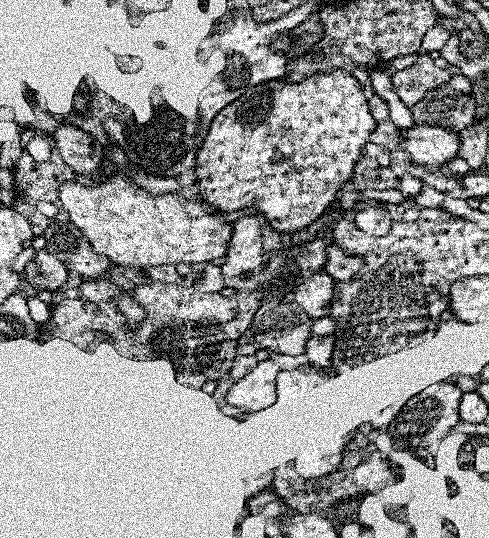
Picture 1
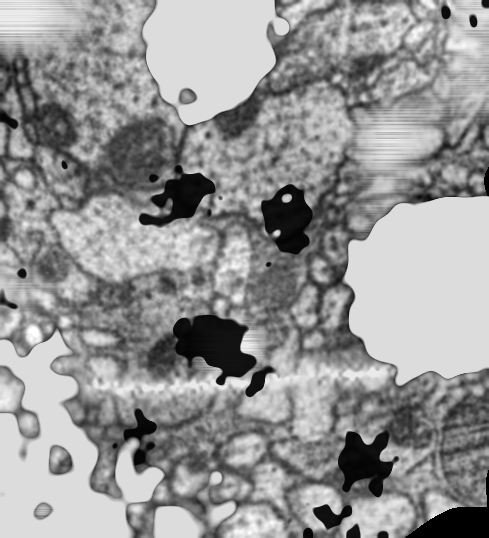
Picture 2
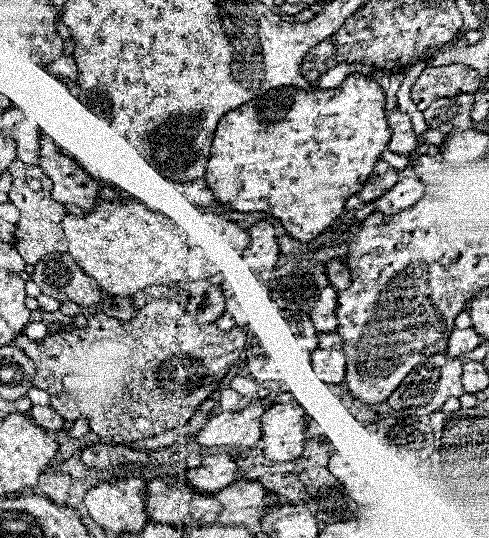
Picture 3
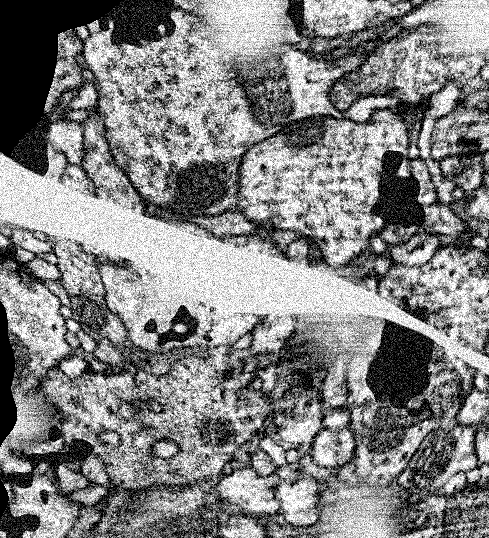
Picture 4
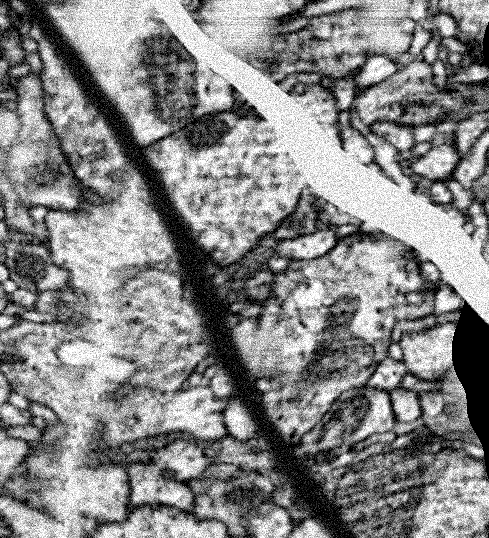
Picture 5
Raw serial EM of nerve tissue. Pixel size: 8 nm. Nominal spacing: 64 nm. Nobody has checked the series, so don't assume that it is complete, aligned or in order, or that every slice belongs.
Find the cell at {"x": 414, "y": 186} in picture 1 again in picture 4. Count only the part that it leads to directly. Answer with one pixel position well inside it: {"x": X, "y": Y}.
{"x": 420, "y": 250}

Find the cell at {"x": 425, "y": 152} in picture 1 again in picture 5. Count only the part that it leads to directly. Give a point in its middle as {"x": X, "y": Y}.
{"x": 439, "y": 163}

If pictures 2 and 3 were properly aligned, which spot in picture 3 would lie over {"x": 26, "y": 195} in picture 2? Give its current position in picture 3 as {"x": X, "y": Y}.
{"x": 35, "y": 201}

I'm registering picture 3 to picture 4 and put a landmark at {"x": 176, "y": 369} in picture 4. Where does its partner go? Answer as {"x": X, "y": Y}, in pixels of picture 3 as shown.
{"x": 145, "y": 310}

